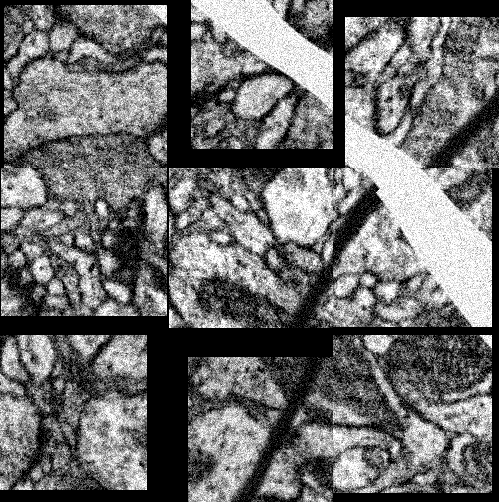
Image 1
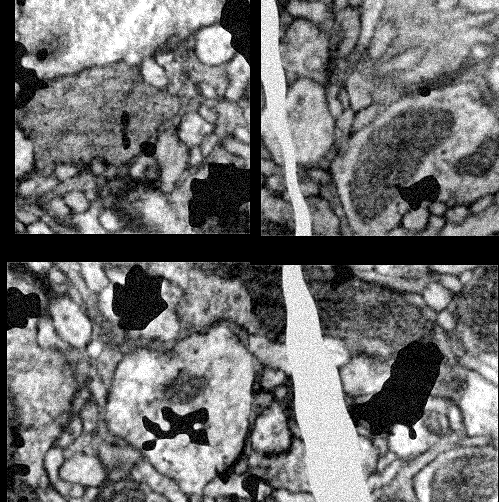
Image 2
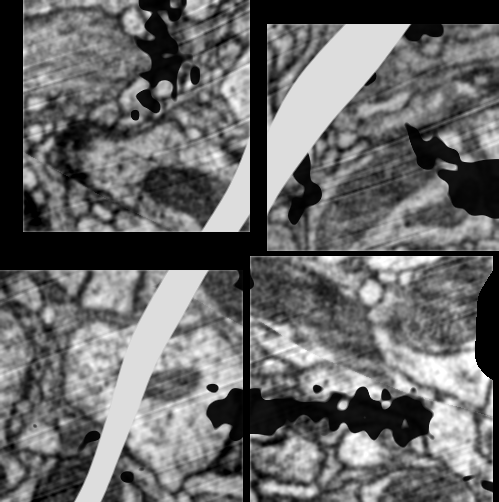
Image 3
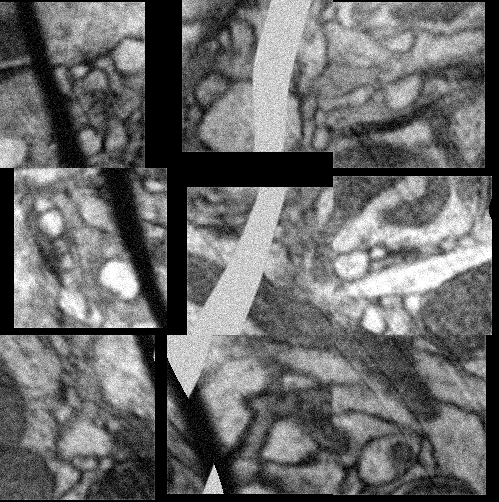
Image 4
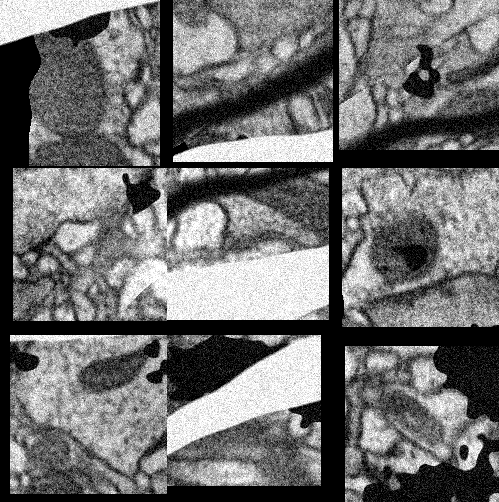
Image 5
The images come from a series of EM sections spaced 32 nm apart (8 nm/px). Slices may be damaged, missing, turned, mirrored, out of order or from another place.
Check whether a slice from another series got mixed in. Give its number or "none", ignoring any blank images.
none

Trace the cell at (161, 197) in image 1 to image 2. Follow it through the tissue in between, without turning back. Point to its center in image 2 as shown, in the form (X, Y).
(174, 154)

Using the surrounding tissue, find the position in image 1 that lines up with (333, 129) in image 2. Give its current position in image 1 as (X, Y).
(332, 207)

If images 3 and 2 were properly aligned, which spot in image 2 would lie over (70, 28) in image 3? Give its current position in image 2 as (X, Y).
(96, 85)

